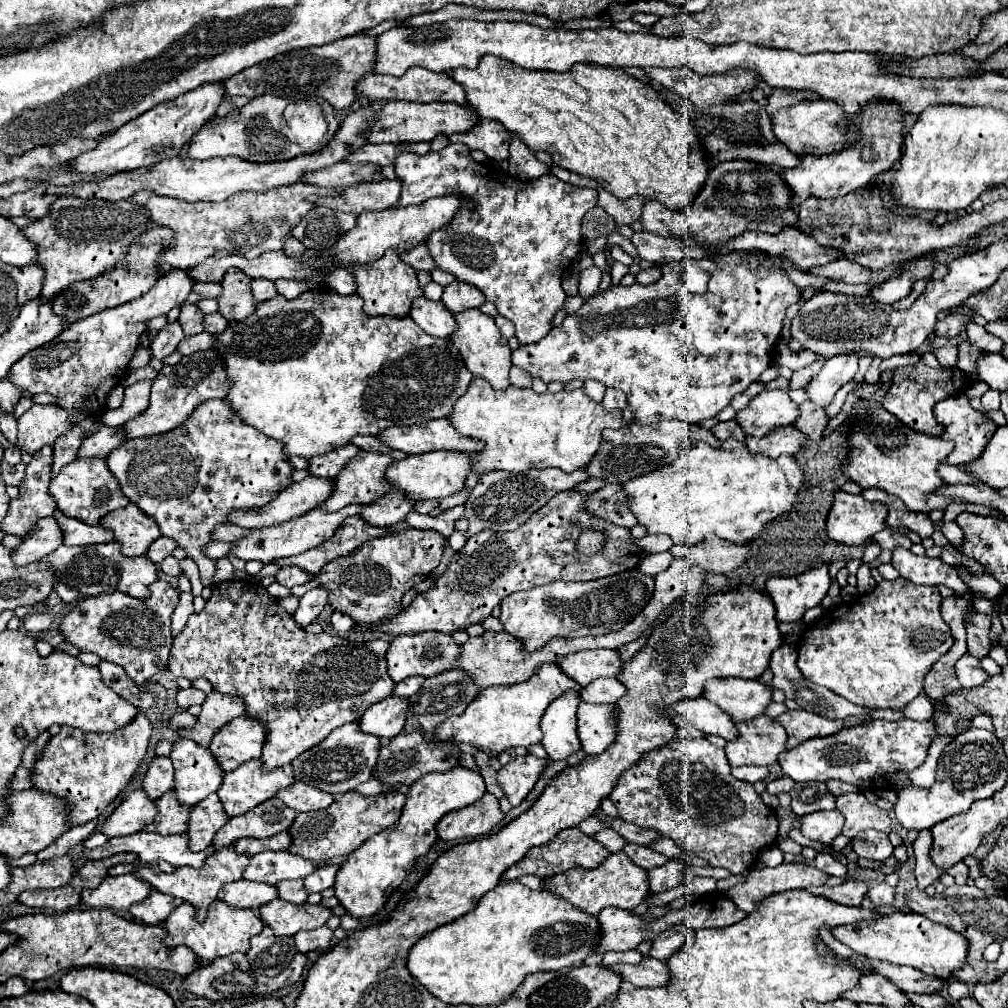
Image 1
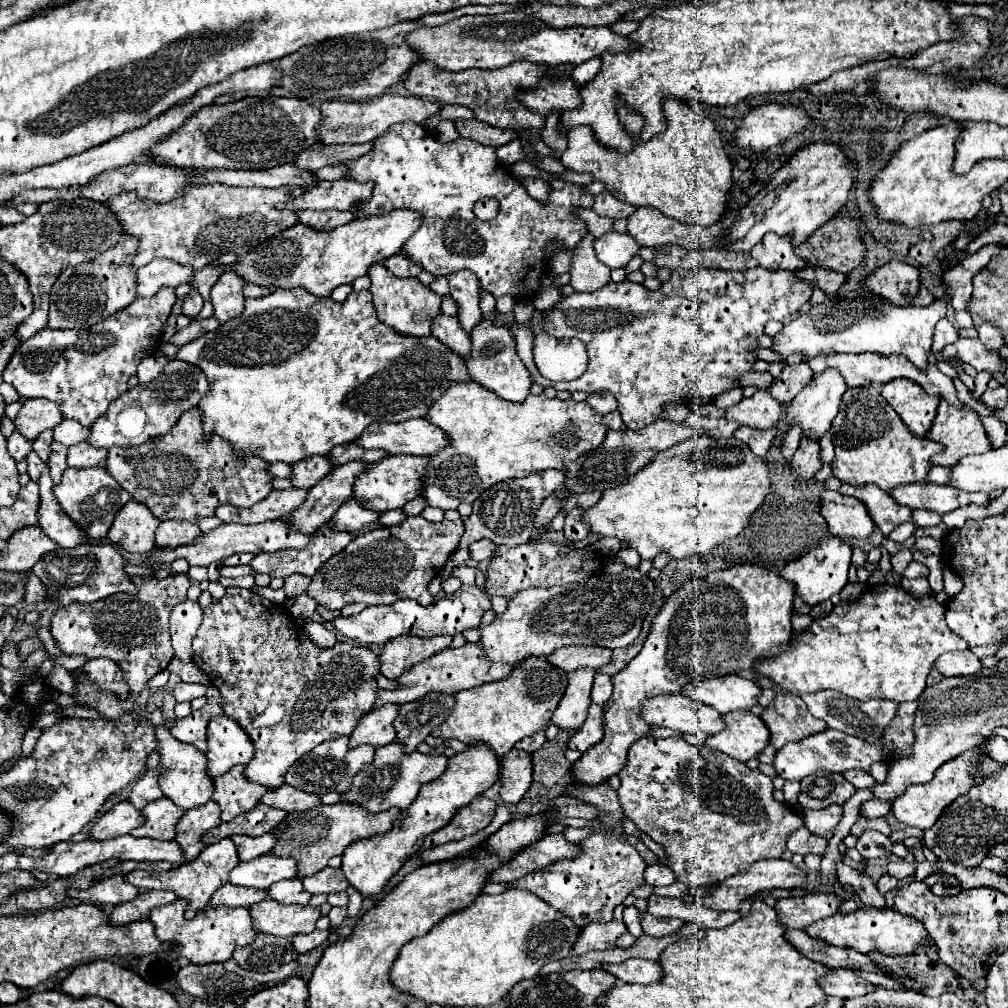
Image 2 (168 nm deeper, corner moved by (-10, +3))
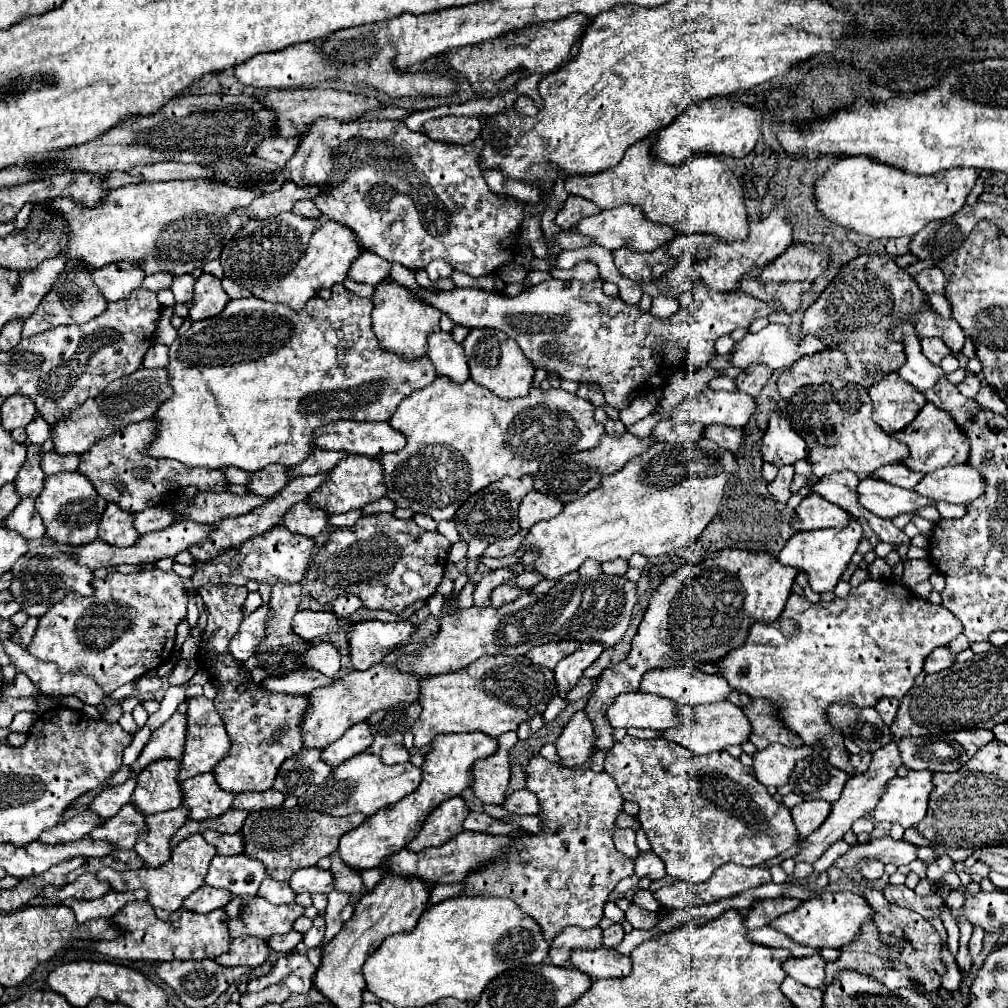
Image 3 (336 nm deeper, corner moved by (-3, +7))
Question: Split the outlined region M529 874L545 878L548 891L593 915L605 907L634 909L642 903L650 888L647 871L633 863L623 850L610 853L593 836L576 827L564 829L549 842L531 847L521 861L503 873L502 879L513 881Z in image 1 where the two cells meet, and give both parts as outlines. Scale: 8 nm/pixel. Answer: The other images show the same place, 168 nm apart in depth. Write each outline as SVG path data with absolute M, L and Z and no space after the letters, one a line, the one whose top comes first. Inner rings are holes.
M573 827L560 831L554 839L543 845L531 847L521 861L508 868L503 873L503 881L513 881L526 875L535 875L541 878L561 875L562 872L575 868L585 868L589 870L597 867L599 863L603 863L611 853L602 843L586 833L582 833L579 828Z
M623 850L611 853L595 868L575 868L562 872L561 875L546 877L545 880L548 891L559 895L559 898L567 899L571 906L593 915L597 915L605 907L634 909L642 903L650 888L647 871L633 863Z

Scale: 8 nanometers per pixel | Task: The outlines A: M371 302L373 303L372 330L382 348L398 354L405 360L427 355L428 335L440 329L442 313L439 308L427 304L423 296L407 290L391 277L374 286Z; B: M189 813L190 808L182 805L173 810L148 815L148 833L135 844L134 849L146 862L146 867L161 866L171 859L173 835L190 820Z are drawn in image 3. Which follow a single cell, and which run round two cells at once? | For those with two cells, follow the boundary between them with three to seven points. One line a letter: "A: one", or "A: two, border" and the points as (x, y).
A: one
B: one

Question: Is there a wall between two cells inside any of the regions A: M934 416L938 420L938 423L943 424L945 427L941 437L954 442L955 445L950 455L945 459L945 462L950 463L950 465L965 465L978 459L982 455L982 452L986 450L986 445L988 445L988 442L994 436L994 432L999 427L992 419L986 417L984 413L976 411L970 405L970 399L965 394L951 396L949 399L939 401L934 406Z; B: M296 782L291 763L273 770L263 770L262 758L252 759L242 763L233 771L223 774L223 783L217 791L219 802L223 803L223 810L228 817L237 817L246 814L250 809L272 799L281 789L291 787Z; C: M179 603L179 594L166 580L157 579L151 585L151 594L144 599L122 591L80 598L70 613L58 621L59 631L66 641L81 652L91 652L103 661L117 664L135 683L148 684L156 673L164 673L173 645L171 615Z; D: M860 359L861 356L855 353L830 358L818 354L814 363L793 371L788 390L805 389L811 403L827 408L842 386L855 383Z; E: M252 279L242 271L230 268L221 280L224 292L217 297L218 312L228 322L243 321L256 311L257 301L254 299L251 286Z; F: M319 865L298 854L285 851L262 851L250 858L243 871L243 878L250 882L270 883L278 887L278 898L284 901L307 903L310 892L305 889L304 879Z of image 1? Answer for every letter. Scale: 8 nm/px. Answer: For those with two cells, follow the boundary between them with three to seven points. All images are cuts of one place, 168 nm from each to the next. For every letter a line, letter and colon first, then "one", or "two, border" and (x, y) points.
A: one
B: one
C: one
D: two, border (827, 358), (822, 363), (821, 368), (806, 384), (805, 388)
E: one
F: two, border (303, 879), (283, 879), (275, 884)

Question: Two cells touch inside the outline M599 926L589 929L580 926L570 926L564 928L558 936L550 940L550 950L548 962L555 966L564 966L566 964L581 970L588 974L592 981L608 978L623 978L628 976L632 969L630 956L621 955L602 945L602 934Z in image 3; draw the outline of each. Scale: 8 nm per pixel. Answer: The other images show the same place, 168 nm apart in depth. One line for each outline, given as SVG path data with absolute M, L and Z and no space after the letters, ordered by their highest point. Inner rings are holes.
M575 925L564 928L558 936L550 940L548 962L555 966L564 966L569 964L574 951L602 947L603 932L599 926L589 929Z
M602 946L596 950L576 950L571 954L569 964L588 974L592 981L608 978L623 978L632 969L630 956L621 955Z

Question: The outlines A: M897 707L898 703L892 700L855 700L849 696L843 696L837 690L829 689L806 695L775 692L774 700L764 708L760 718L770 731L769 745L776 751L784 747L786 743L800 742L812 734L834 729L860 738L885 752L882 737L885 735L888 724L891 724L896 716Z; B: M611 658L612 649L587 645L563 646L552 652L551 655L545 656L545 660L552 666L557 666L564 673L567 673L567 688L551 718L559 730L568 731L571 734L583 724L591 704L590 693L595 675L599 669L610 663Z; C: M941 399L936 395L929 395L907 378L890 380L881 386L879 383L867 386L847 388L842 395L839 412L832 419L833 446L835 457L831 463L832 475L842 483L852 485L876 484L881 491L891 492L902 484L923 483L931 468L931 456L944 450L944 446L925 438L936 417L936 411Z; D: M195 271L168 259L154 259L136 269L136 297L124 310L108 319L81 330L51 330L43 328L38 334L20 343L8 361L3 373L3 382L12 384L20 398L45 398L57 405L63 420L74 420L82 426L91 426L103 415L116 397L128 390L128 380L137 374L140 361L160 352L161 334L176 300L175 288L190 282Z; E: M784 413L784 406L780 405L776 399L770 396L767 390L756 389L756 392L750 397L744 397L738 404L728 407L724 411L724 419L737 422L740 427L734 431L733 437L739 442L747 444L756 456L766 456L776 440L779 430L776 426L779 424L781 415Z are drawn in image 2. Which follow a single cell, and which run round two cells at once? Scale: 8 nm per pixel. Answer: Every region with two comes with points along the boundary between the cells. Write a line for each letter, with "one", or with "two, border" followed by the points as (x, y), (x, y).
A: two, border (801, 695), (801, 700), (807, 709), (814, 716), (821, 719), (827, 728)
B: two, border (597, 672), (591, 667), (585, 666), (578, 667), (567, 673)
C: two, border (882, 386), (880, 392), (883, 399), (915, 435), (924, 437)
D: two, border (174, 289), (168, 286), (160, 287), (150, 297), (136, 297)
E: two, border (740, 426), (747, 425), (756, 428), (775, 427)

